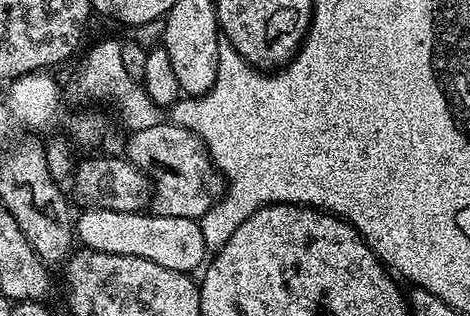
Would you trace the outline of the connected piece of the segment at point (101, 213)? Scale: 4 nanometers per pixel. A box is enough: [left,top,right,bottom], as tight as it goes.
[74,206,206,274]

